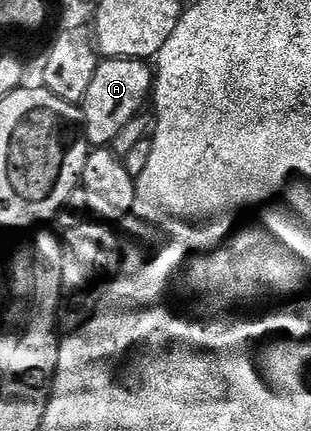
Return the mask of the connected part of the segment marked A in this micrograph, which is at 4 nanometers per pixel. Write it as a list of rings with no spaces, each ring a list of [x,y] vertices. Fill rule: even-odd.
[[[113,57],[100,60],[97,71],[93,75],[93,81],[89,86],[89,91],[81,102],[81,112],[83,123],[87,130],[87,139],[92,146],[107,147],[111,140],[118,138],[123,128],[134,119],[139,113],[139,108],[143,104],[148,104],[153,93],[153,69],[146,60],[133,57]]]

